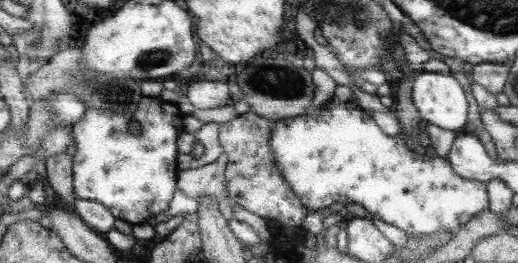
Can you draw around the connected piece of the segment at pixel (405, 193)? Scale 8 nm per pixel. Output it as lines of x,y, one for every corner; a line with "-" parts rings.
335,99
319,108
312,103
302,115
273,123
271,136
280,171
309,210
327,209
335,202
359,204
373,217
398,226
409,235
429,236
435,231
454,232
474,214
488,208
483,183
457,176
446,158
429,158
413,151
401,135
389,136
373,115
359,105
351,101
337,103

